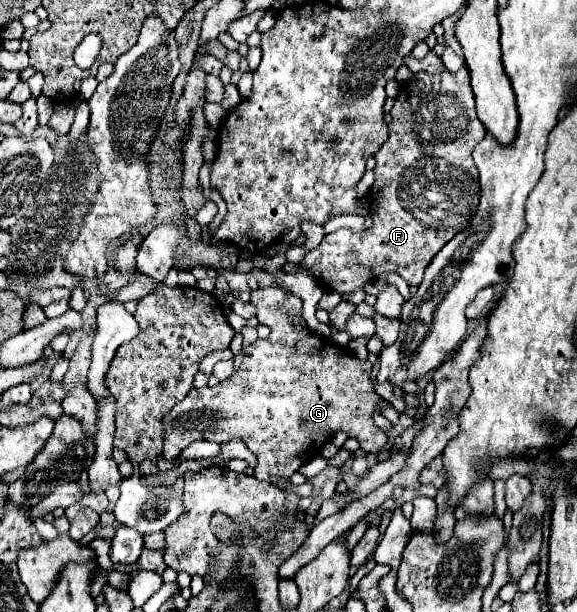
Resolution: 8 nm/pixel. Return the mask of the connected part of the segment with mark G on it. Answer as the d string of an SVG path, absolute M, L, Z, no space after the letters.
M269 285L251 291L251 303L259 309L257 319L259 323L267 325L271 329L267 339L257 339L243 351L243 363L239 369L225 381L217 383L215 387L203 387L203 389L191 389L183 401L179 401L169 415L165 415L165 459L175 459L181 455L181 451L197 441L215 441L215 443L227 443L233 439L239 439L247 445L249 451L257 457L255 477L263 481L276 479L288 480L301 465L305 465L309 459L317 457L323 449L323 445L337 433L345 431L351 437L357 437L361 443L361 449L367 453L379 453L381 445L387 443L387 435L381 435L381 429L373 421L373 413L377 411L377 393L371 385L371 361L357 359L349 349L335 347L329 337L321 337L319 333L313 333L311 329L301 329L295 325L297 319L301 319L303 301L281 289L279 285Z

